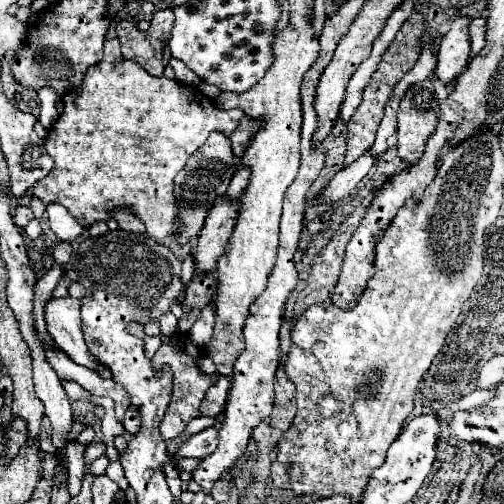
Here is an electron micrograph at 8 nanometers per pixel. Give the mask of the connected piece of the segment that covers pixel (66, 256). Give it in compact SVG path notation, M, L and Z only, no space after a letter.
M58 242L58 244L56 244L54 248L50 248L48 252L52 254L52 258L54 258L60 266L64 266L64 264L70 260L72 248L70 248L70 244L68 244L68 242Z

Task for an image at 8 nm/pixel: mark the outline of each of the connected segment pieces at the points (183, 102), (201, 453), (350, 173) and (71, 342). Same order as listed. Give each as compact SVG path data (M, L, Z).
M118 38L104 42L104 58L86 72L76 90L64 94L62 102L64 110L50 126L44 144L54 160L54 172L36 184L34 196L42 198L44 204L62 204L84 228L98 220L106 220L106 214L112 210L128 206L146 224L146 232L158 242L164 242L176 232L174 176L186 166L186 160L198 146L208 140L210 132L220 130L230 134L244 116L242 110L218 110L214 102L194 86L164 76L150 76L140 64L122 58Z
M206 428L206 430L202 430L200 434L188 438L186 442L180 444L180 448L176 450L172 462L178 460L178 458L184 458L184 456L186 456L186 458L206 458L206 456L212 454L212 452L216 450L216 446L218 446L216 434L218 434L216 428Z
M370 152L362 154L354 164L342 168L332 180L330 184L322 190L322 196L326 200L326 204L332 204L336 200L340 200L346 192L350 192L352 188L356 188L356 184L368 174L368 170L376 164L374 156L370 156Z
M50 294L44 306L44 320L46 320L46 330L54 338L56 346L64 350L74 362L96 370L102 378L112 376L108 368L104 368L92 358L92 354L84 344L78 298L72 298L72 296L56 298L54 294Z

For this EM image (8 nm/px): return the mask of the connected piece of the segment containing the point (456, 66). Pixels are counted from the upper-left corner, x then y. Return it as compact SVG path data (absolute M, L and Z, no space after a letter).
M460 16L450 24L450 30L442 36L438 46L438 68L436 76L440 82L448 84L456 74L460 74L470 58L470 16Z

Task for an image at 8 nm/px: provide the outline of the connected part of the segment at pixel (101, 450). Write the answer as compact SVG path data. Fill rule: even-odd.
M92 442L89 446L86 446L84 451L84 461L87 466L90 465L99 456L106 453L106 447L103 442Z

